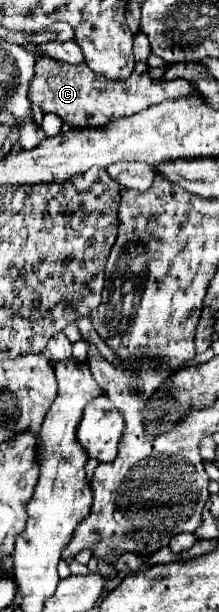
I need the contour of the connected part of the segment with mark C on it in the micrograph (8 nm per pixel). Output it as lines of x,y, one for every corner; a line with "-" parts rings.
42,55
36,61
36,75
30,83
28,97
32,103
38,103
44,113
56,113
64,123
72,123
78,127
100,127
100,125
106,125
108,121
134,115
164,99
188,97
192,93
194,93
194,87
186,79
162,81
162,79
152,79
148,73
142,73
142,75
132,73
124,81
110,81
102,75
92,73
86,63
68,65

